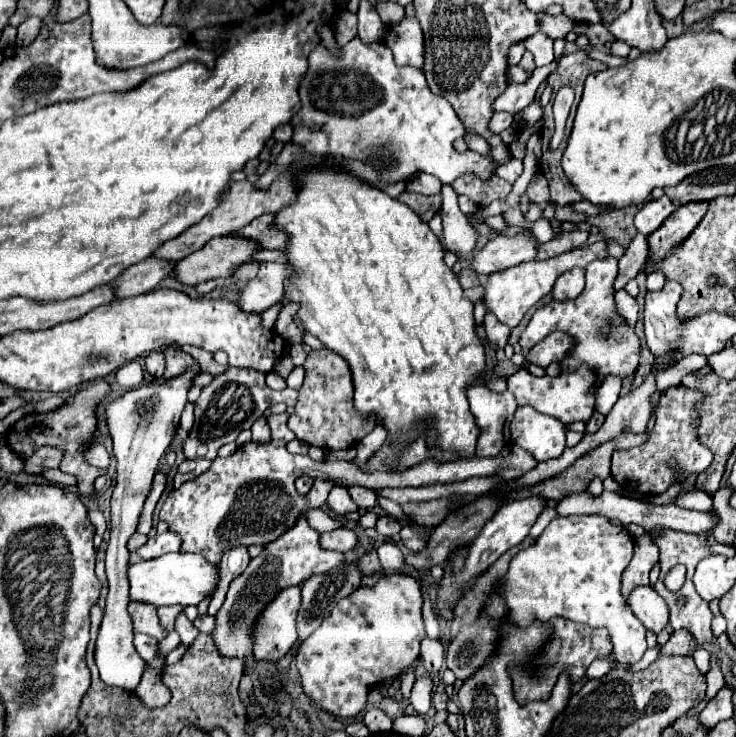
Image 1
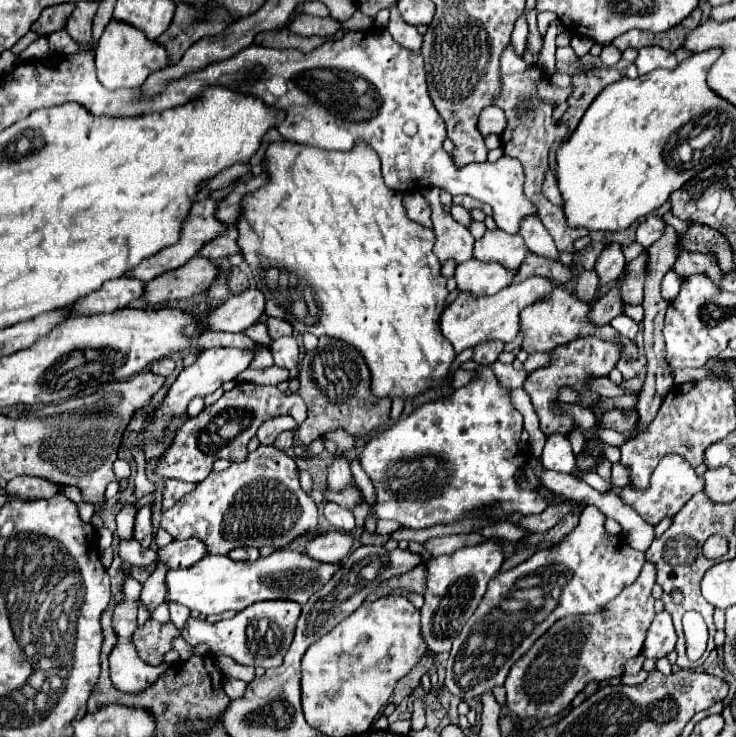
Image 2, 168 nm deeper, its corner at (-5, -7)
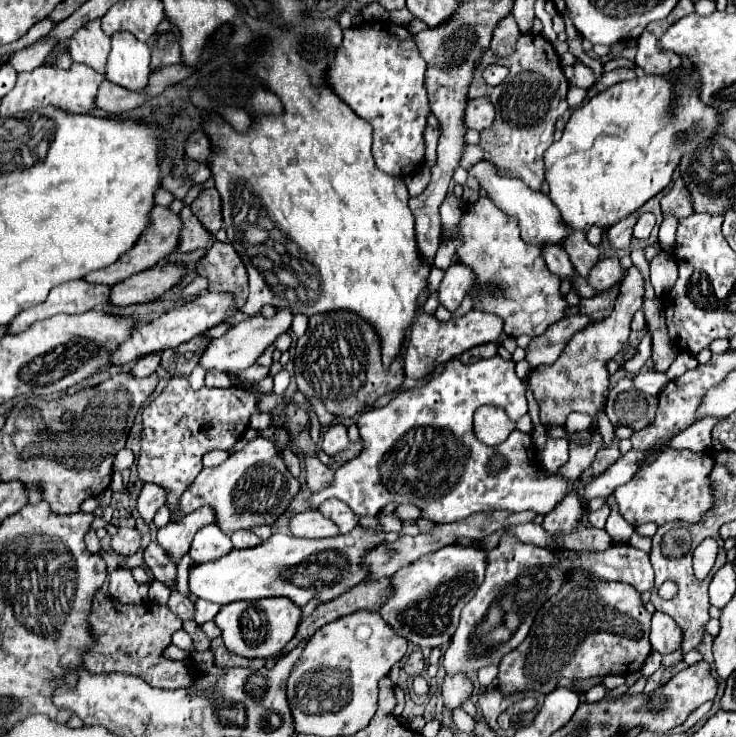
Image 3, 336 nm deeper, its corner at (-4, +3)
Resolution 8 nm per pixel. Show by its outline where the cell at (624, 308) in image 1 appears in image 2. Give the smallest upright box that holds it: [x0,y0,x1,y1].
[610,313,638,339]

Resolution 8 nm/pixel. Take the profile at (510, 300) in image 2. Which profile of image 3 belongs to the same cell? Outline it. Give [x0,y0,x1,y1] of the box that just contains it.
[405,309,503,379]

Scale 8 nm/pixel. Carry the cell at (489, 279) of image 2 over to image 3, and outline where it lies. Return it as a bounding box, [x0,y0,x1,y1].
[439,261,477,313]

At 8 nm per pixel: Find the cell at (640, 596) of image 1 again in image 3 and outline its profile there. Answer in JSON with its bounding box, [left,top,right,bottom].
[649,611,681,655]

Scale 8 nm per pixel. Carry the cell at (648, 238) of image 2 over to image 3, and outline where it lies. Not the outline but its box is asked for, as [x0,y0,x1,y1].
[633,213,655,239]

